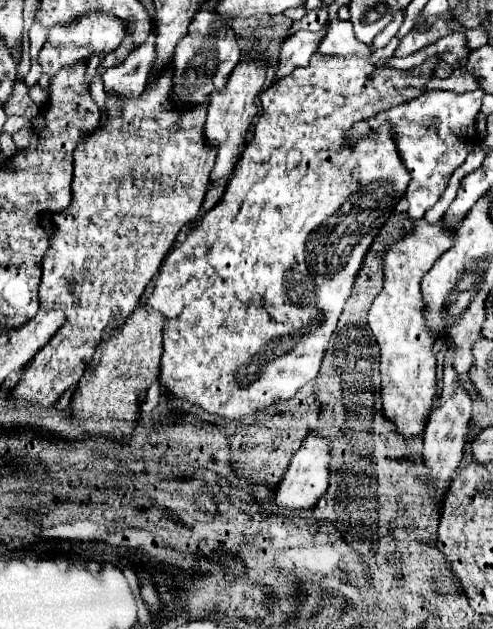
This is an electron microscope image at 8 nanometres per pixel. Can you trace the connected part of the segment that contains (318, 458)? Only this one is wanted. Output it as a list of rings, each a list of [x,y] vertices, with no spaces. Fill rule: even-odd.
[[[309,432],[307,438],[303,440],[301,448],[295,452],[283,480],[279,482],[279,488],[277,488],[277,504],[291,512],[291,510],[305,510],[305,508],[313,508],[319,498],[325,494],[327,486],[329,486],[329,476],[331,476],[331,470],[329,470],[329,464],[331,464],[331,440],[319,432]]]

